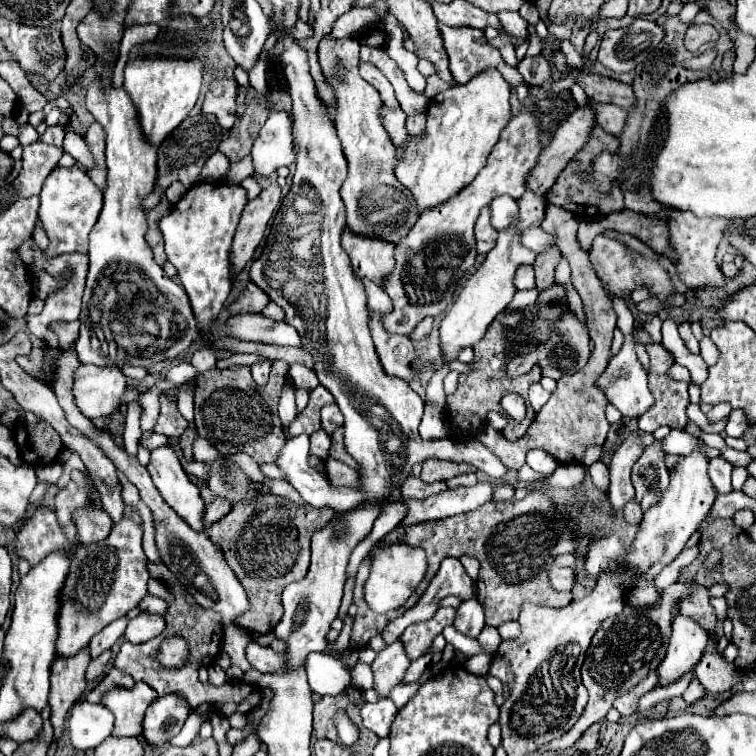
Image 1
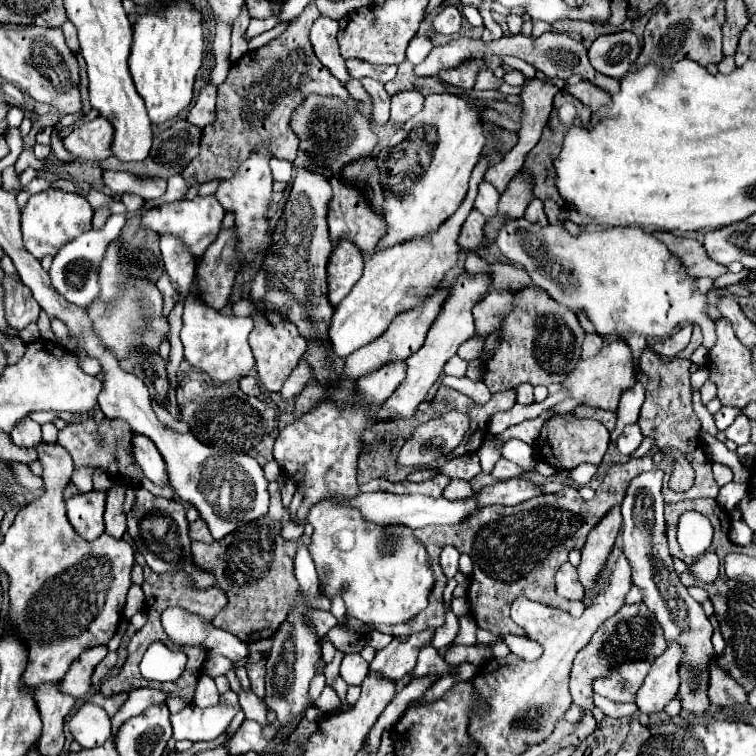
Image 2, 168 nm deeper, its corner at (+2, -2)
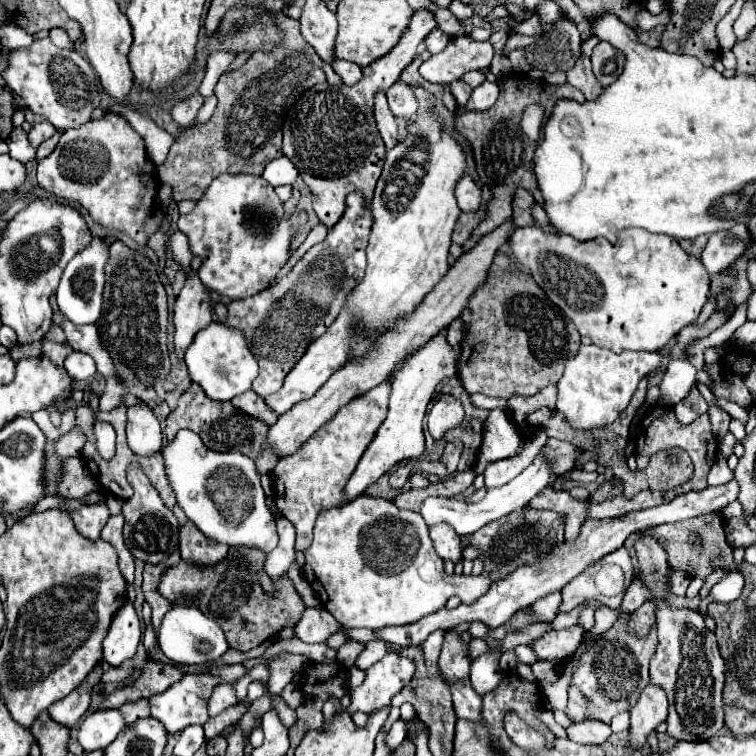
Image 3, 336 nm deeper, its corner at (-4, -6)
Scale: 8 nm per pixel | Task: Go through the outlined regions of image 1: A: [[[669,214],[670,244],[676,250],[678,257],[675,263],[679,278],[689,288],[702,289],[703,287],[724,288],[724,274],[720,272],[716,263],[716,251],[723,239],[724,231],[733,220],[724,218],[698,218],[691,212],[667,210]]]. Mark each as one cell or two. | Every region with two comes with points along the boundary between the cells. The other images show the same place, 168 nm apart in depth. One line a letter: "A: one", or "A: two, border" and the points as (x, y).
A: one

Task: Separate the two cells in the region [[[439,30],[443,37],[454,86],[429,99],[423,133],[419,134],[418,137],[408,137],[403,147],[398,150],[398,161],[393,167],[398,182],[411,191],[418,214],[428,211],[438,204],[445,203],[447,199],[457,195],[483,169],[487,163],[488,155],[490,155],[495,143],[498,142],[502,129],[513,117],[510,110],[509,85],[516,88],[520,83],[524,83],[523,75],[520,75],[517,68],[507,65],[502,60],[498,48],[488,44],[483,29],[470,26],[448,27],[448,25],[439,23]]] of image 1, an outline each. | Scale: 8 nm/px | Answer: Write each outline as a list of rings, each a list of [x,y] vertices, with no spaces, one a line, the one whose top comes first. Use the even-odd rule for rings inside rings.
[[[439,23],[439,30],[443,37],[444,49],[446,50],[449,61],[449,69],[454,79],[454,84],[462,85],[468,83],[470,79],[486,70],[495,70],[503,75],[503,79],[513,88],[520,83],[524,83],[523,75],[520,75],[517,68],[507,65],[502,60],[498,48],[488,44],[485,39],[484,30],[470,26],[448,27],[448,25]]]
[[[495,70],[483,71],[468,83],[454,84],[429,99],[423,133],[408,137],[393,167],[398,182],[411,191],[418,214],[457,195],[483,169],[502,129],[513,117],[509,99],[509,84]]]

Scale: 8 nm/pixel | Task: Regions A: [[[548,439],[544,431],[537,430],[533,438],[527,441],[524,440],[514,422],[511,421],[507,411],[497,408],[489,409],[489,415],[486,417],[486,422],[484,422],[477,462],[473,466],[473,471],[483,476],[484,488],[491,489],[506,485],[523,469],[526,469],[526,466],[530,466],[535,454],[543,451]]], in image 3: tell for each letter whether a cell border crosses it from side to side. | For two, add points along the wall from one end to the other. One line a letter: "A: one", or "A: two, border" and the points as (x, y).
A: two, border (526, 441), (519, 453), (508, 458), (491, 461), (482, 470), (481, 474)

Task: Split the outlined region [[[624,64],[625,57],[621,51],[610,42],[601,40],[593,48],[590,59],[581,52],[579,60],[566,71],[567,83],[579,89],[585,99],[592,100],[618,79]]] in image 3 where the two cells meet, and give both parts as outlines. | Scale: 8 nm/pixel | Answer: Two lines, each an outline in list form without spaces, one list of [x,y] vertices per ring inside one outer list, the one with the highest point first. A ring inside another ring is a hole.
[[[601,40],[593,48],[589,60],[595,80],[602,84],[602,88],[607,87],[618,79],[625,64],[625,57],[621,51],[605,40]]]
[[[583,52],[571,69],[566,71],[566,79],[568,79],[569,85],[579,89],[585,95],[585,99],[592,100],[598,97],[603,90],[602,84],[595,80],[589,58]]]

